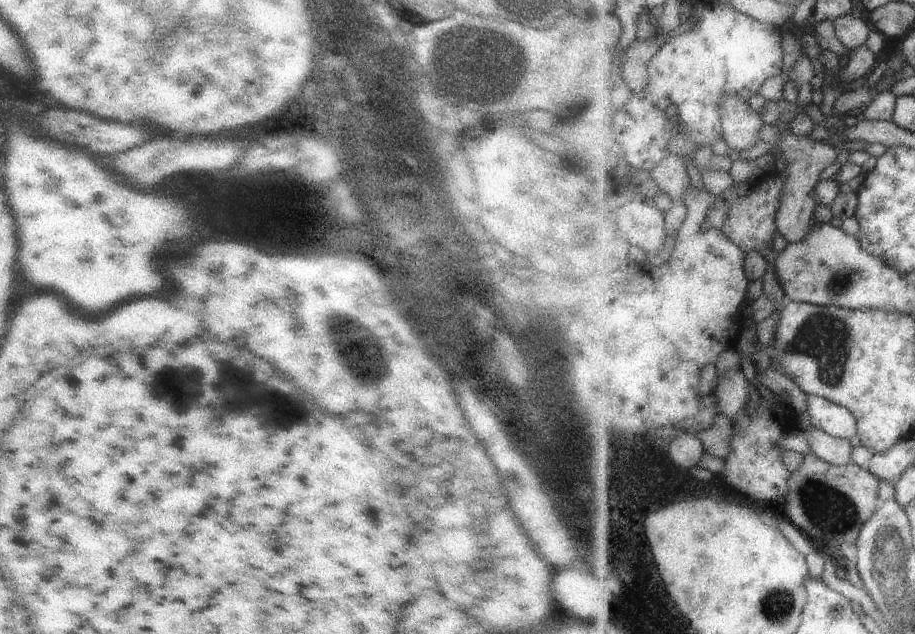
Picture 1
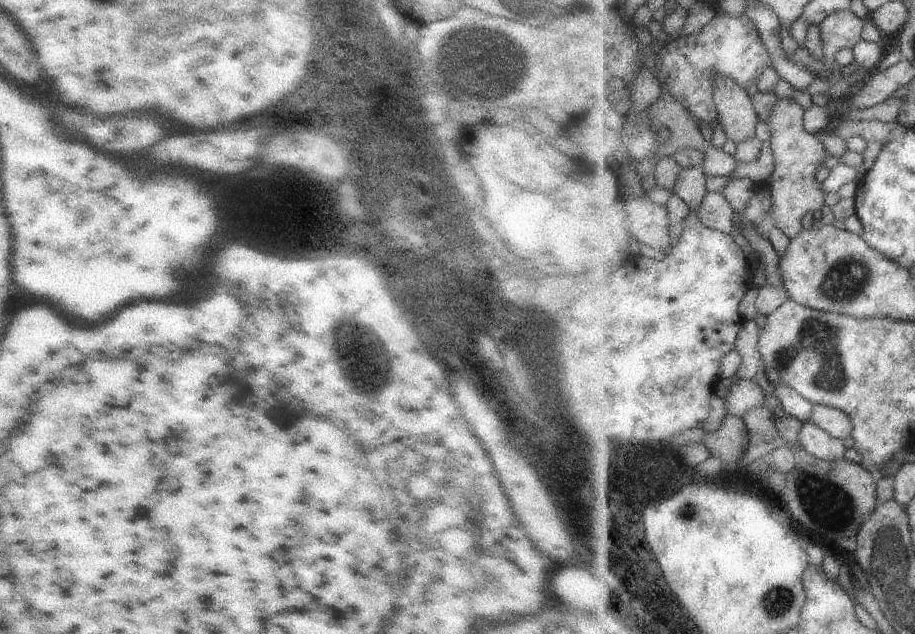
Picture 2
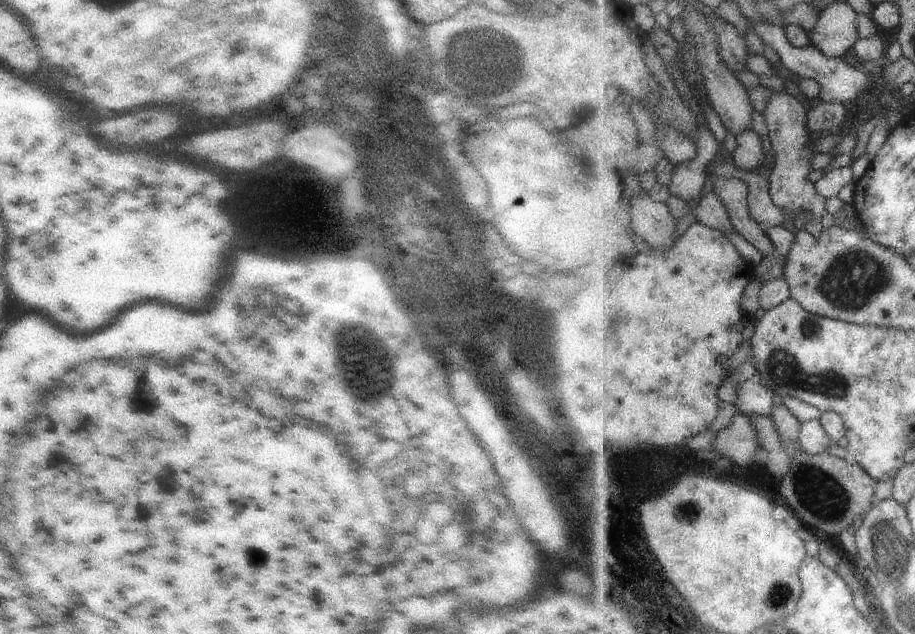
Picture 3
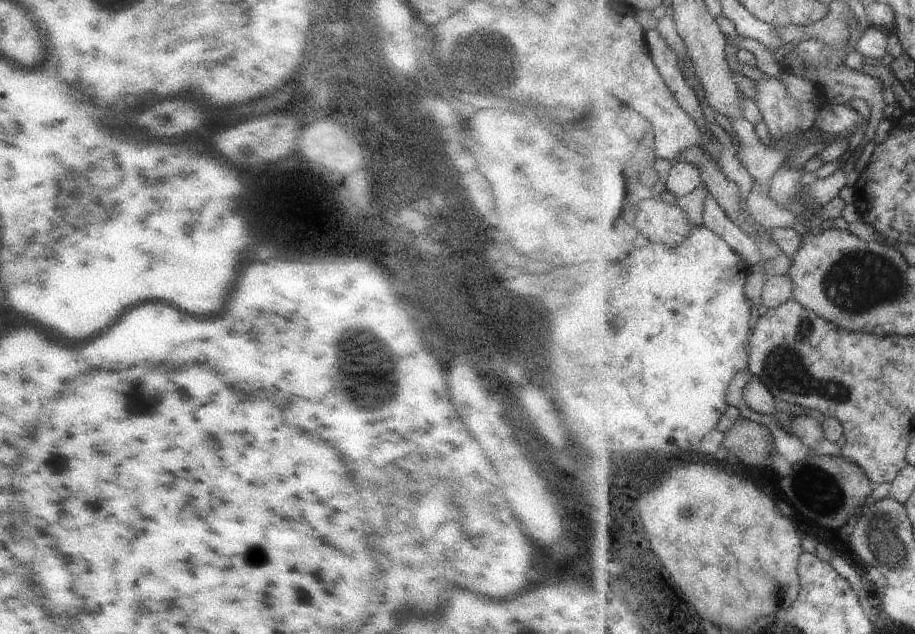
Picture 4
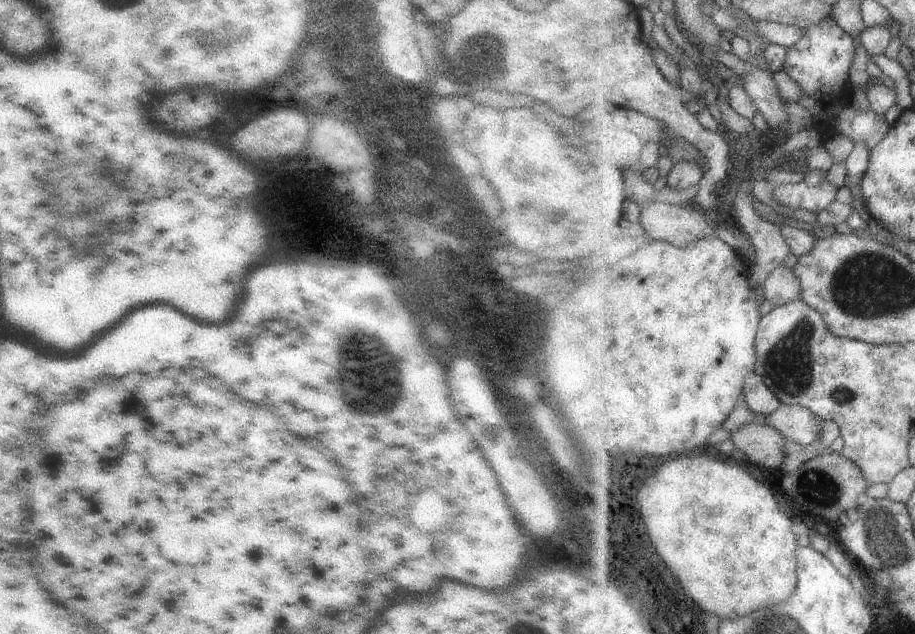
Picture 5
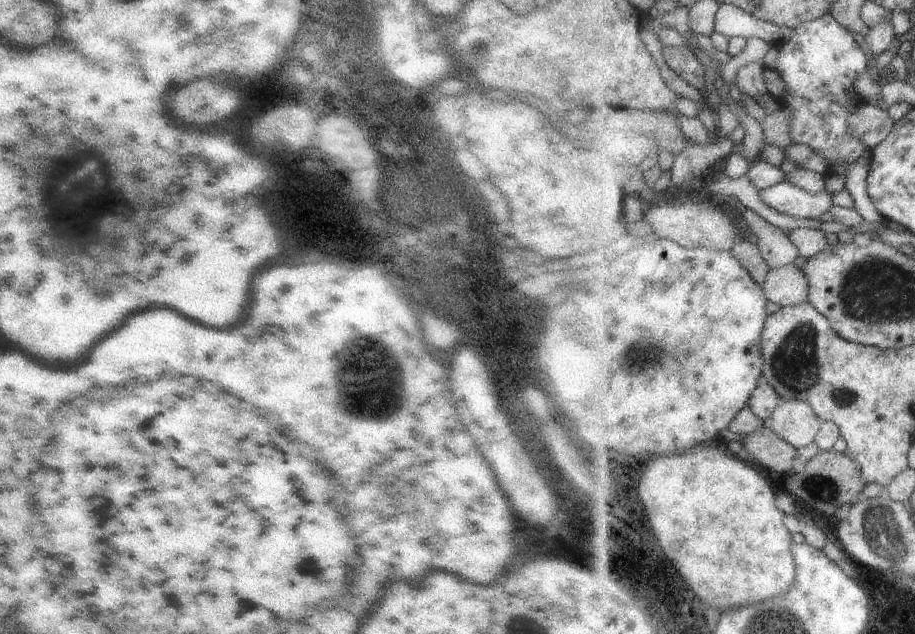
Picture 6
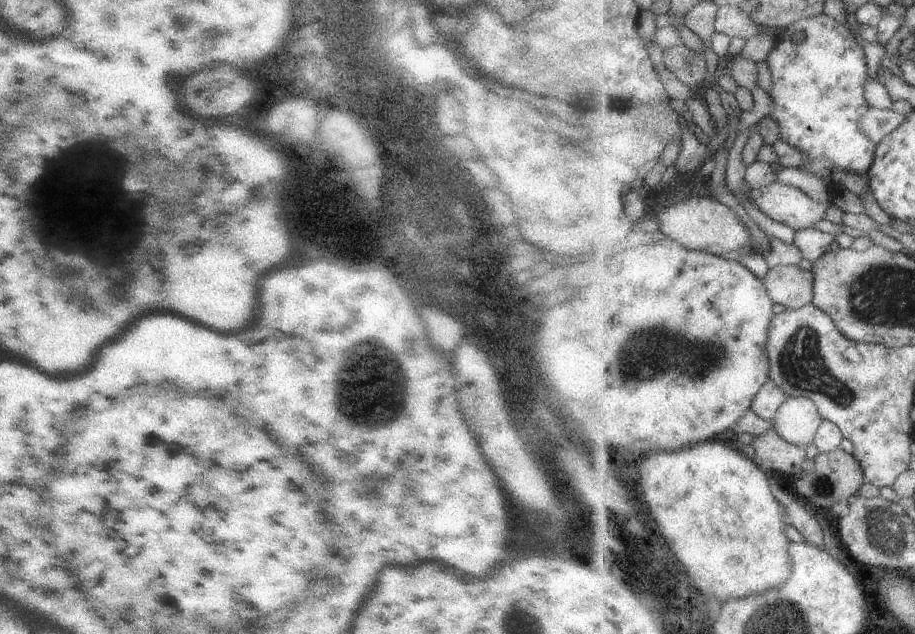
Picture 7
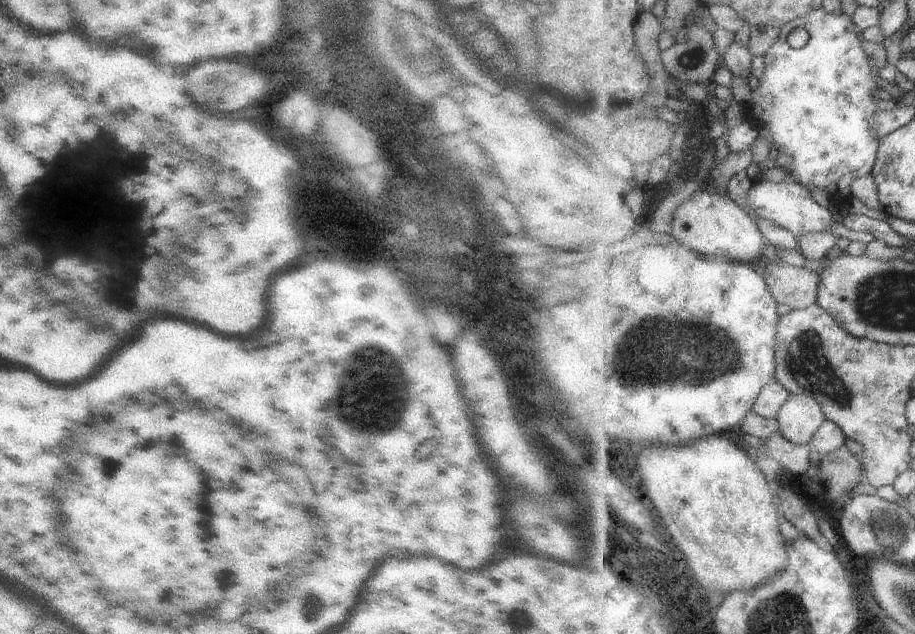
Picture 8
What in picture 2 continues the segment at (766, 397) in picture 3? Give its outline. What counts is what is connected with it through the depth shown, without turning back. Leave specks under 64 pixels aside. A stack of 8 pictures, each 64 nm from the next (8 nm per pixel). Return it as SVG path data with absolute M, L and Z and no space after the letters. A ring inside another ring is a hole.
M735 378L733 384L729 386L727 398L724 398L727 404L729 415L742 416L751 408L763 404L763 390L755 380L739 380Z

